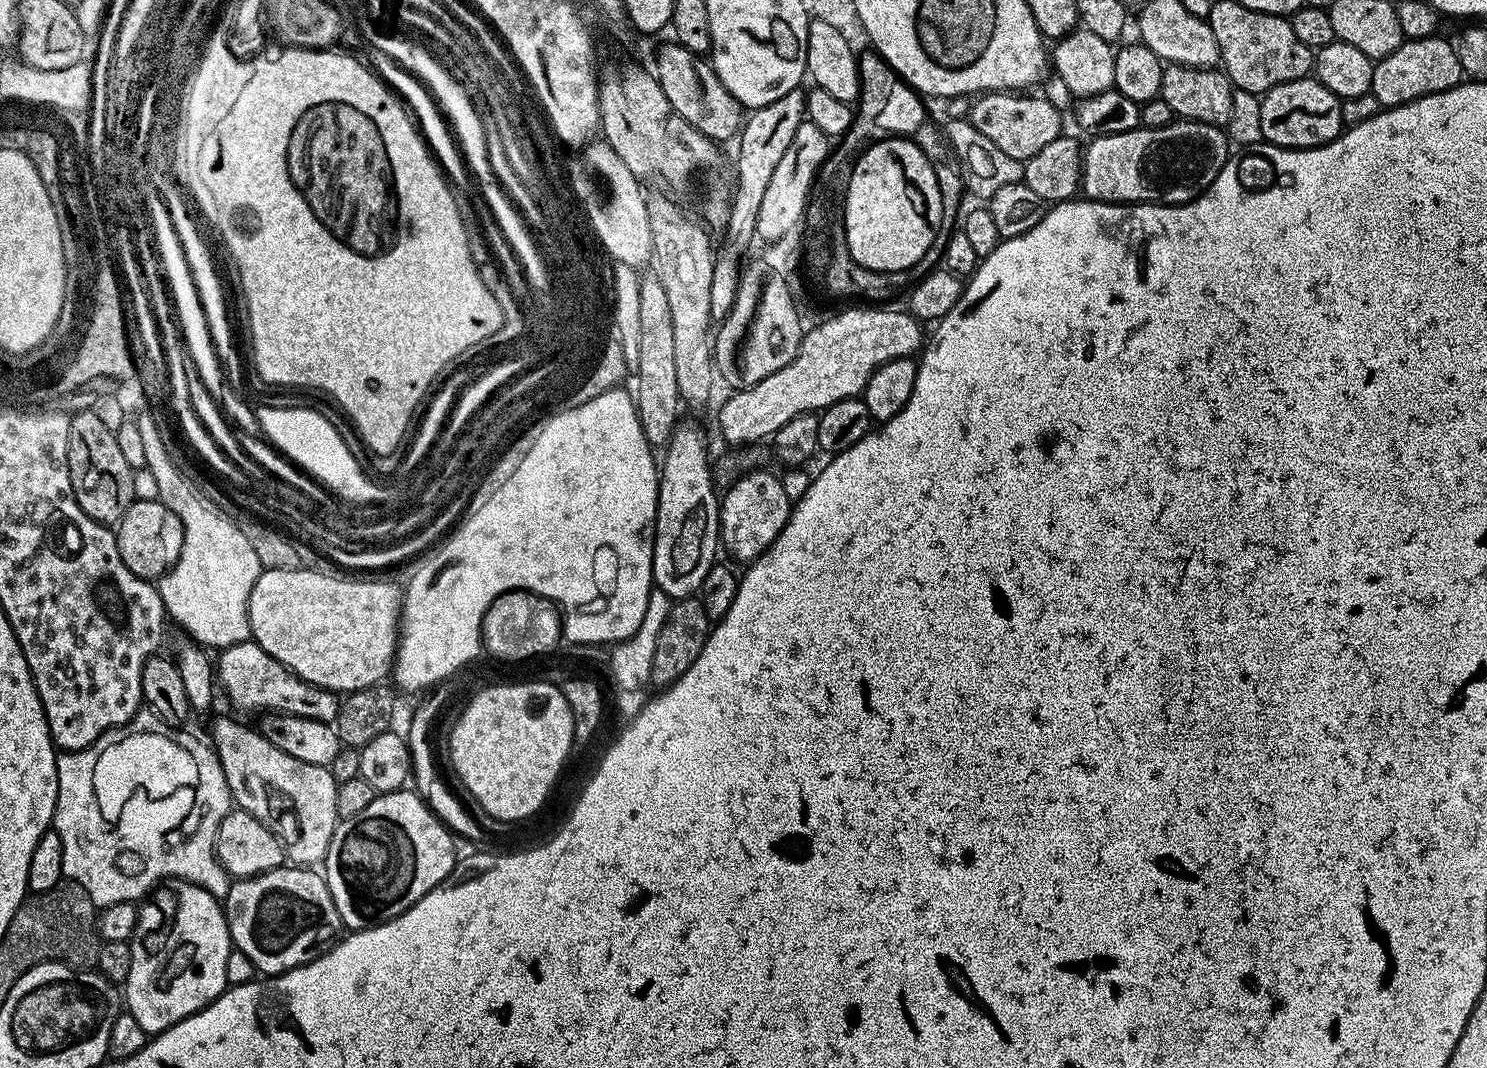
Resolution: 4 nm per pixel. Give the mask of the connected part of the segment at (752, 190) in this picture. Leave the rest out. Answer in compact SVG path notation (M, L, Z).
M803 87L790 90L790 94L782 94L782 98L753 111L743 121L738 133L740 153L736 156L736 201L734 199L731 201L730 211L726 217L728 232L736 244L748 244L752 239L757 239L756 223L760 217L762 198L766 198L766 186L770 186L770 178L774 170L778 170L782 154L790 150L790 142L794 142L798 126L805 123L805 95Z

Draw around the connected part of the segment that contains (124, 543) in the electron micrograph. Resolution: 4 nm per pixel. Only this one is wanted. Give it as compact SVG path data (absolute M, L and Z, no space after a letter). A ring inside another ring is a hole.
M160 499L133 500L126 514L122 514L119 524L115 525L114 531L118 554L122 554L126 570L138 578L159 581L178 562L184 541L184 527L178 514L174 514L174 510L167 508Z

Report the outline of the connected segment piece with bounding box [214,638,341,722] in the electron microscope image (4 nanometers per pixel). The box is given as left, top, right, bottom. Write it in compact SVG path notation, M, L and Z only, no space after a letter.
M249 638L240 644L231 644L230 647L223 649L219 656L220 661L215 661L214 672L218 677L219 687L224 687L224 692L228 695L228 700L234 707L241 708L244 712L256 712L255 714L267 710L272 714L289 712L295 716L305 716L315 720L335 721L341 703L337 693L327 692L325 688L319 688L310 682L306 682L298 674L291 672L282 662L278 662L273 656L266 654L266 650L262 650L262 646L258 646L255 640Z

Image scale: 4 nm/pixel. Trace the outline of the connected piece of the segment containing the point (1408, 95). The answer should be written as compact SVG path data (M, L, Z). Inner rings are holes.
M1433 34L1417 40L1405 39L1396 50L1375 61L1372 66L1370 93L1377 99L1381 109L1397 108L1411 100L1445 92L1455 88L1465 79L1466 73L1460 64L1459 51L1440 34Z

